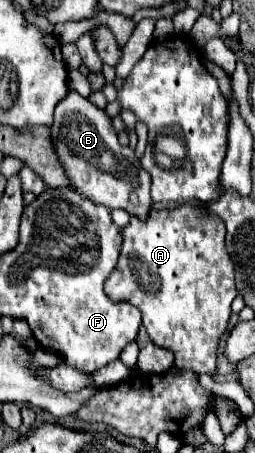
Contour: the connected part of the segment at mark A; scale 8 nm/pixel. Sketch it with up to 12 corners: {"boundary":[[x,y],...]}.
{"boundary":[[200,205],[130,217],[110,301],[214,375],[234,263]]}

